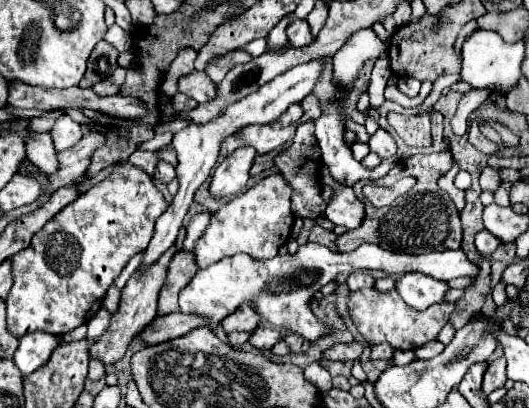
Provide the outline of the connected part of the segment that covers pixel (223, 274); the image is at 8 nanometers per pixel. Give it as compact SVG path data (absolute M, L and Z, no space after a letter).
M307 241L297 249L295 255L285 253L285 255L275 255L273 259L253 259L245 253L239 253L221 259L219 263L207 269L199 269L195 279L191 279L191 283L179 293L179 307L181 313L205 317L209 321L209 329L215 329L227 315L235 313L243 303L249 303L255 307L259 317L269 325L283 331L295 331L301 337L315 341L327 333L325 325L311 311L311 301L315 299L315 293L321 291L323 285L335 281L341 273L349 275L353 271L367 271L367 269L375 273L385 271L387 275L419 271L443 281L451 281L457 277L475 277L479 273L479 265L469 261L461 249L459 251L447 249L425 255L407 255L407 253L383 251L381 247L375 245L371 247L361 245L351 253L341 253L341 251L331 251L325 245Z

